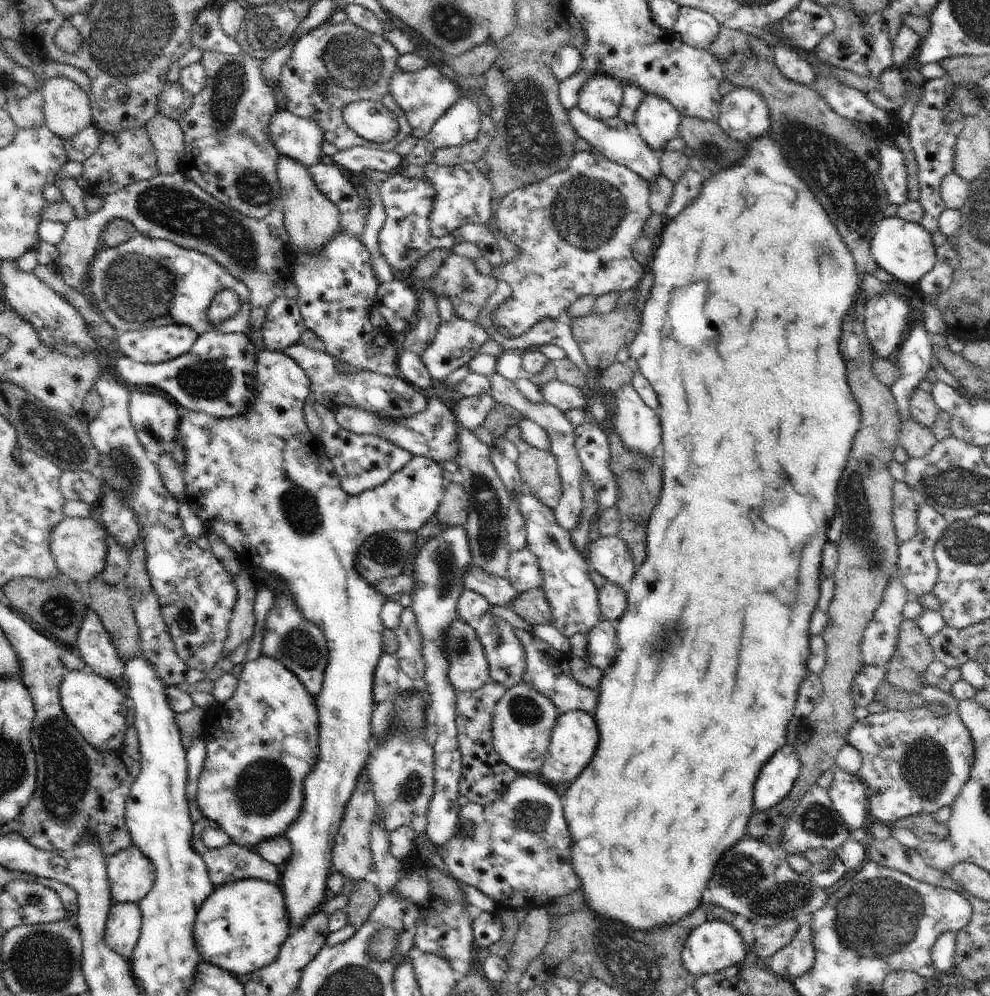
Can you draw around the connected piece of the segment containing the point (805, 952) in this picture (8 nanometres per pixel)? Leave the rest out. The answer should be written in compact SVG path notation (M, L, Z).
M802 925L787 947L771 956L770 970L785 979L803 976L815 963L811 927Z

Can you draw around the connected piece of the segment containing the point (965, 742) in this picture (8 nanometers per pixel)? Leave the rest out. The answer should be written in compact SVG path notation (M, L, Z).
M923 686L920 694L928 704L941 704L947 708L942 716L936 716L927 706L906 711L885 711L873 713L850 728L846 743L854 746L862 756L859 777L867 787L869 815L876 821L894 828L898 820L916 816L916 814L934 815L940 808L953 806L962 786L970 778L974 763L974 744L970 730L958 714L958 700L951 693L941 692L937 687Z

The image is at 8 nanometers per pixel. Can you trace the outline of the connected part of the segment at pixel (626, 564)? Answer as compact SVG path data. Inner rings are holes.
M617 534L600 537L588 544L585 551L592 570L599 572L606 580L629 589L637 568L627 544Z

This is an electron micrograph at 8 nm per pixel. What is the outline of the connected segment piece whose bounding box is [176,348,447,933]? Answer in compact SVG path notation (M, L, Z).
M264 348L258 349L256 351L256 356L257 361L255 366L255 381L253 382L253 399L248 405L248 410L237 414L236 416L226 418L216 418L215 416L196 411L182 412L176 441L180 441L185 448L186 460L183 477L185 480L187 496L186 503L191 506L194 514L204 522L206 530L211 529L216 532L221 539L224 539L224 542L230 546L230 548L235 550L240 561L244 564L244 567L248 568L250 576L259 585L266 585L267 583L255 576L256 569L271 572L273 575L280 577L287 584L300 612L322 630L327 642L327 649L329 652L328 664L323 678L323 687L319 692L318 698L315 698L316 702L318 702L319 714L319 757L313 771L309 773L304 781L303 811L296 819L296 822L292 823L292 826L286 831L285 835L290 839L293 851L290 860L281 868L282 872L280 874L280 887L283 892L287 915L289 916L289 931L295 933L299 928L304 926L304 923L306 923L313 913L318 911L320 906L322 906L322 903L324 903L327 880L332 873L332 851L335 845L335 836L338 832L340 821L343 819L348 800L351 799L354 785L359 779L360 771L362 770L362 767L366 766L366 762L371 756L371 748L369 746L372 728L371 718L374 707L376 706L373 699L373 676L375 668L377 667L377 662L383 653L382 631L385 629L385 626L382 624L381 608L388 598L383 594L380 594L379 591L374 588L374 585L366 582L366 580L356 572L356 551L359 549L360 544L364 542L365 538L376 533L390 531L415 533L417 530L420 530L428 520L435 517L434 514L436 514L438 505L444 496L445 483L447 481L442 475L442 464L434 462L433 460L430 460L430 458L423 457L422 455L413 455L411 461L408 462L404 468L396 471L384 484L377 486L375 489L365 490L364 492L361 492L360 495L349 495L347 492L344 492L344 489L341 487L340 477L336 474L332 461L326 456L320 439L310 432L305 421L303 408L305 401L311 398L310 379L306 376L305 370L286 353L269 351Z

